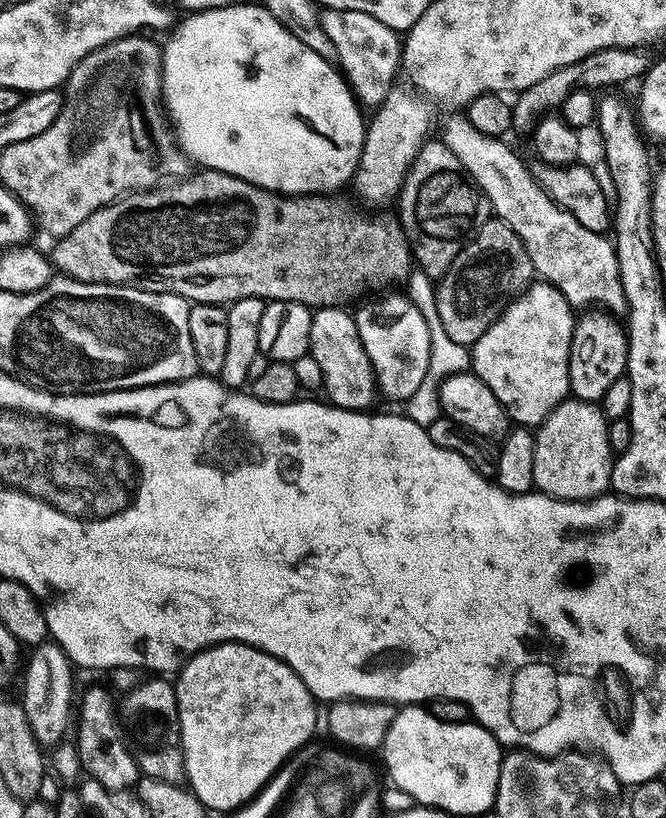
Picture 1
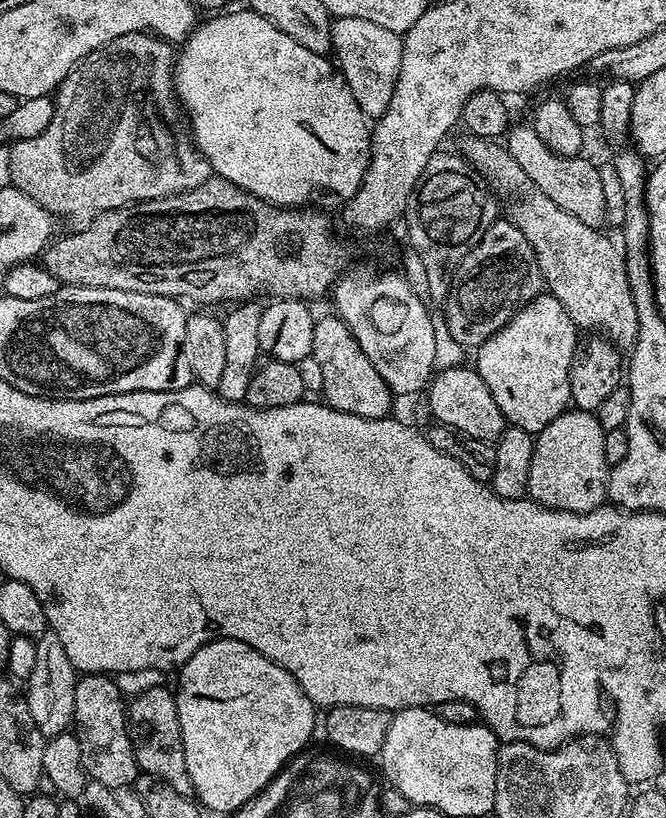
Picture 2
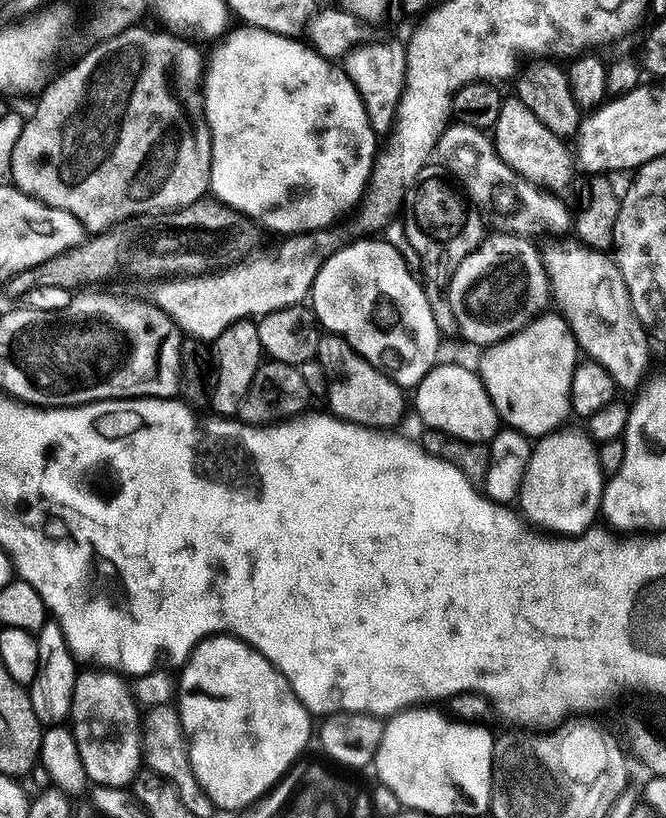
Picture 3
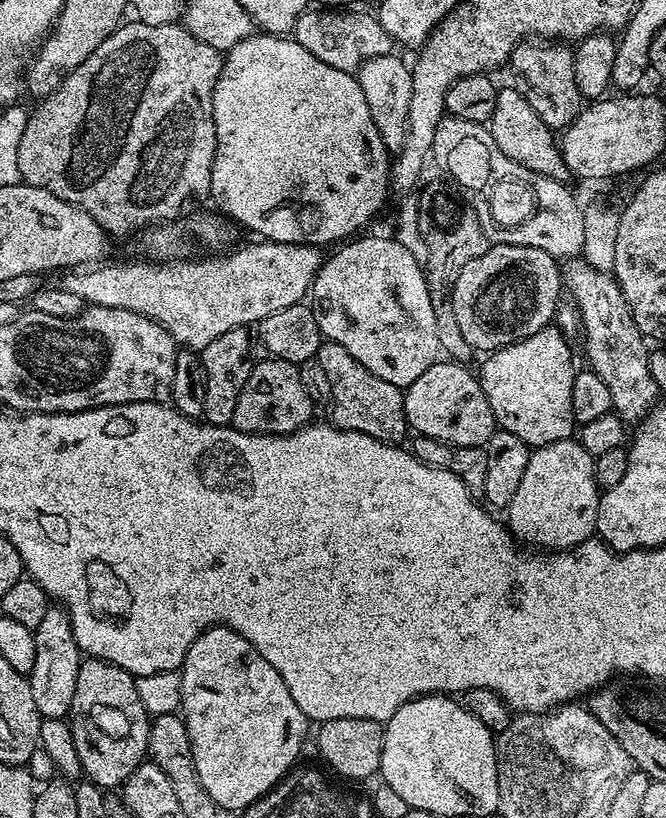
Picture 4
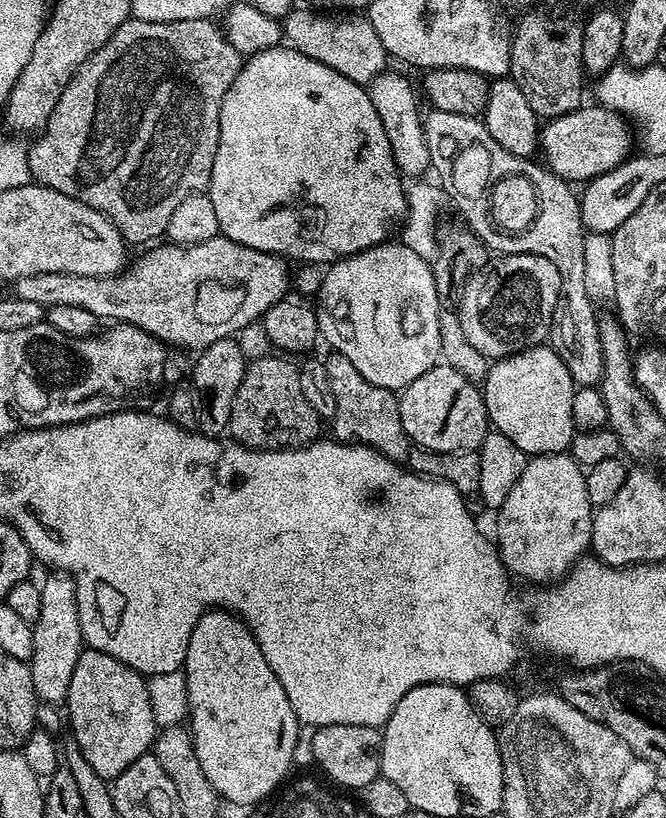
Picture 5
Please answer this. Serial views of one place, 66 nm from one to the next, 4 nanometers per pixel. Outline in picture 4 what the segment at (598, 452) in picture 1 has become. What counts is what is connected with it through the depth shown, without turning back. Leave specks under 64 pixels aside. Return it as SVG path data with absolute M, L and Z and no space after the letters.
M579 439L550 442L541 448L531 449L530 462L526 462L526 474L522 474L522 482L518 482L518 490L507 506L506 524L513 537L525 545L540 550L567 550L595 533L601 495L602 489L596 483L594 457L583 448Z

